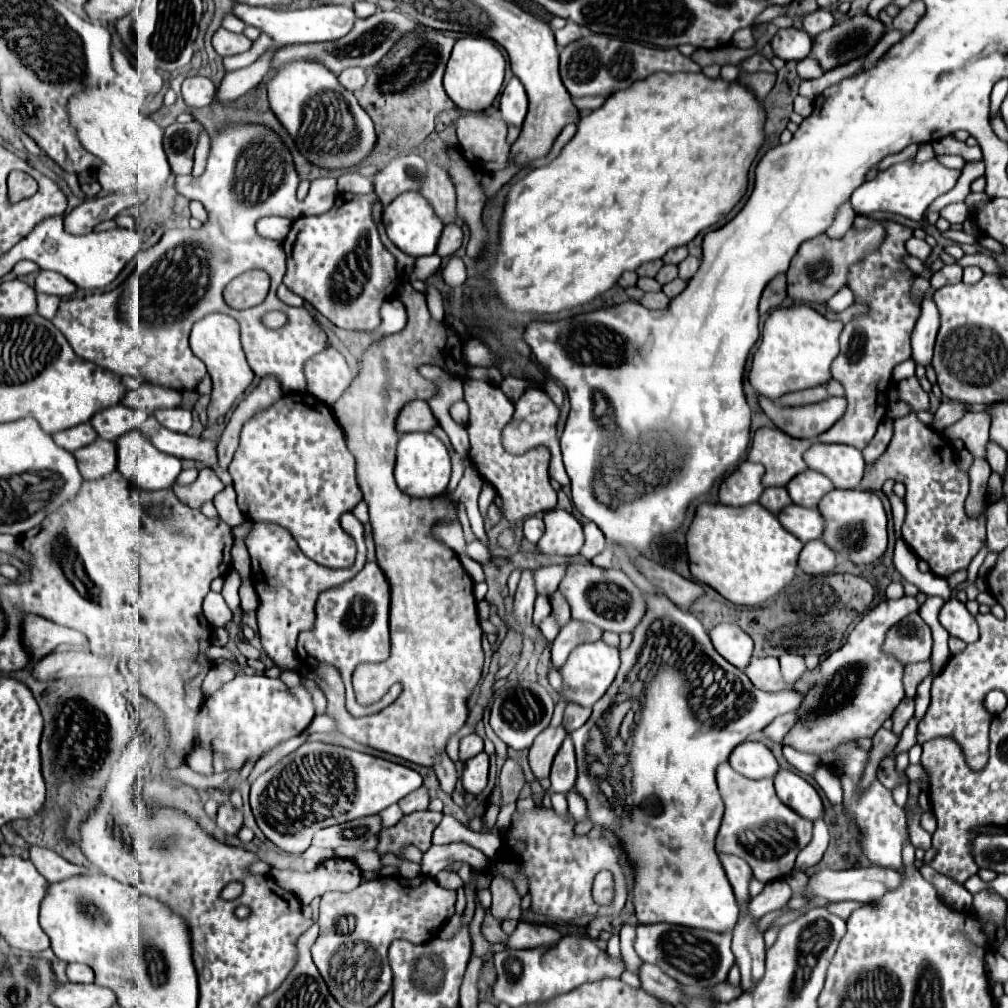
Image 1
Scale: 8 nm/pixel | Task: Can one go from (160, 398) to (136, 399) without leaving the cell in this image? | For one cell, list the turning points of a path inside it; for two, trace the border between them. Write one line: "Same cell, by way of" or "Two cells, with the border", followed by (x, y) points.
Same cell, by way of (138, 404)

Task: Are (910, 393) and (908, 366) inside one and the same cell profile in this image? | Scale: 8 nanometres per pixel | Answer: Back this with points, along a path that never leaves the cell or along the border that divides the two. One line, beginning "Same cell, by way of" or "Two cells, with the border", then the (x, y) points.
Two cells, with the border (893, 383), (915, 376)

